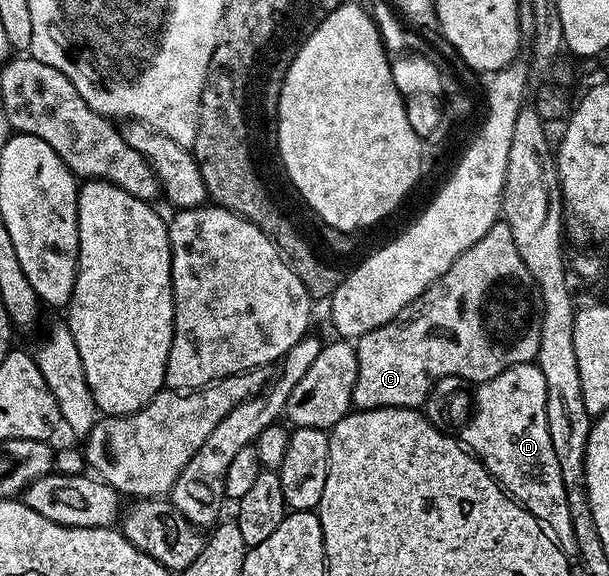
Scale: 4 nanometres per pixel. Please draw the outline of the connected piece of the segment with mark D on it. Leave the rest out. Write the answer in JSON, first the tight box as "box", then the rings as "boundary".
{"box":[459,370,578,556],"boundary":[[[510,370],[476,385],[473,413],[459,439],[497,483],[544,526],[565,556],[578,555],[567,490],[547,428],[547,383],[541,372]]]}

